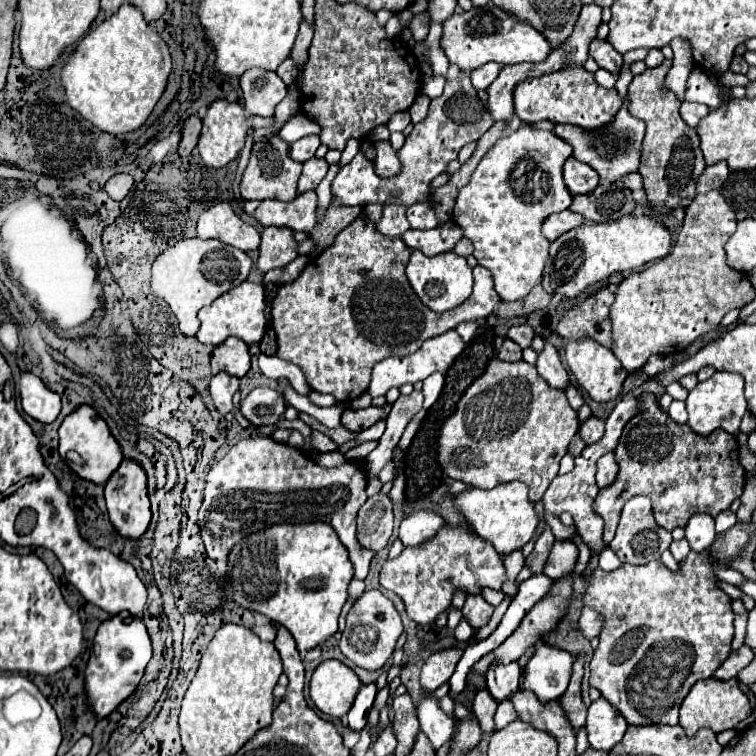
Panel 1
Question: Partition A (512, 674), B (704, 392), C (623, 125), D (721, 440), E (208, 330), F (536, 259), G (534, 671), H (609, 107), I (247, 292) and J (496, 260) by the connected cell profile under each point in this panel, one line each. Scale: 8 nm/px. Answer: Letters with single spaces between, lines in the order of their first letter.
A
B
C
D
E I
F J
G
H

